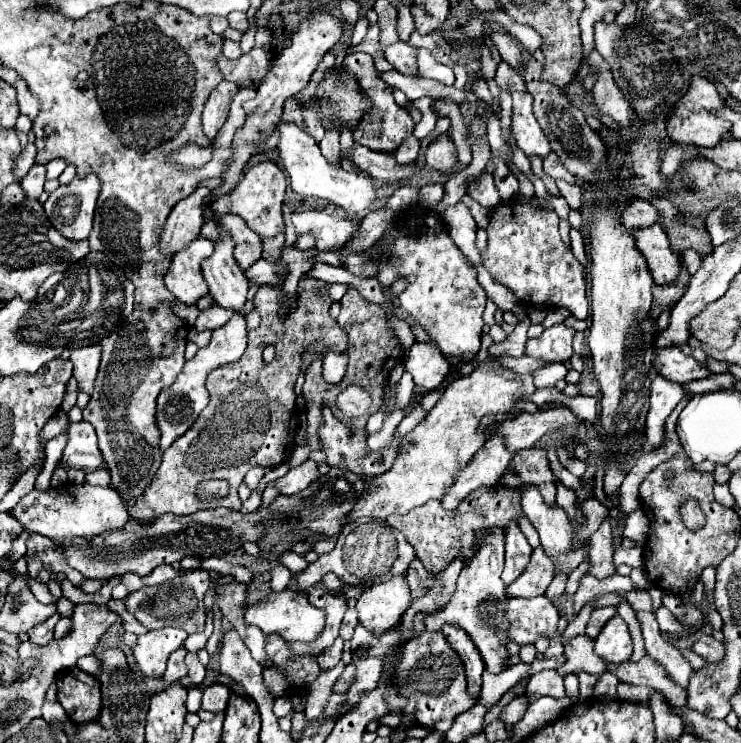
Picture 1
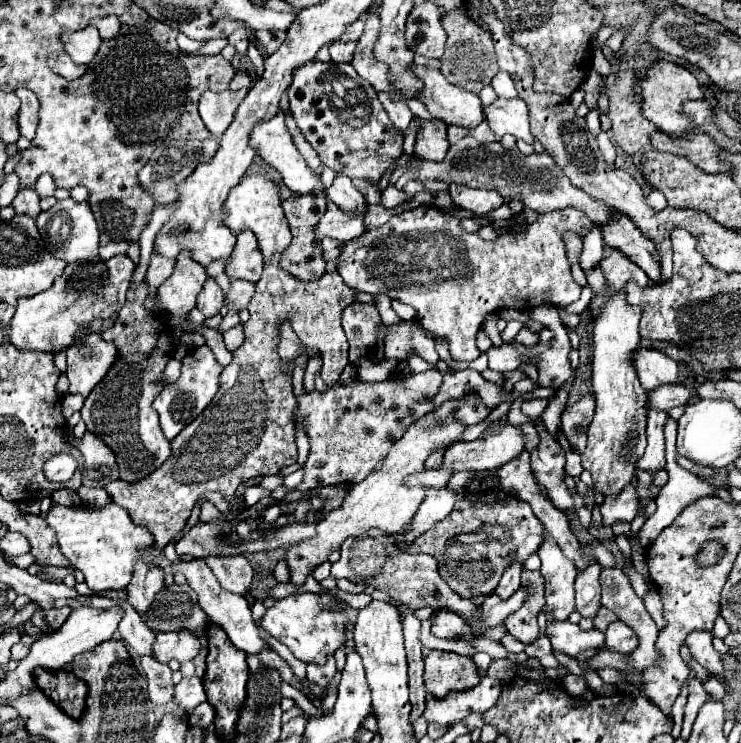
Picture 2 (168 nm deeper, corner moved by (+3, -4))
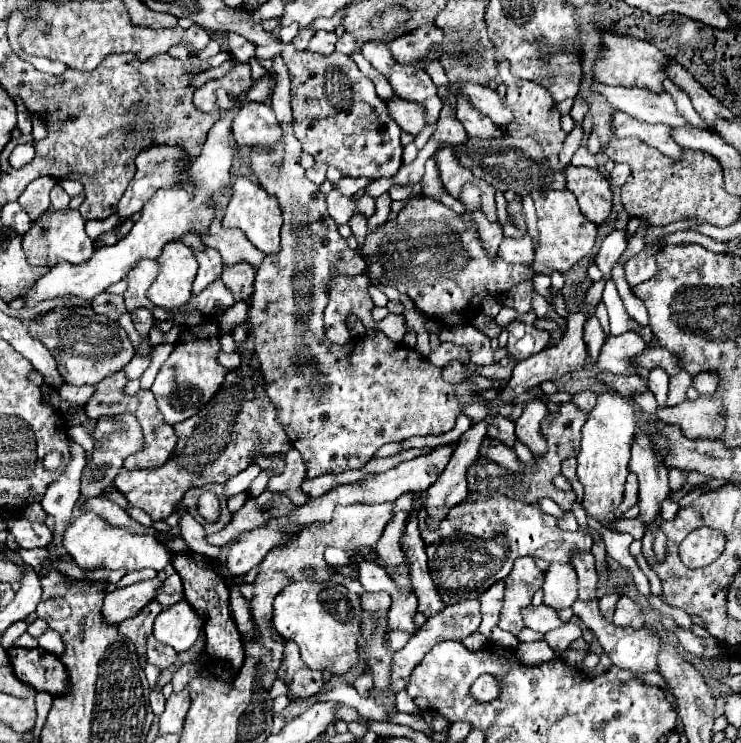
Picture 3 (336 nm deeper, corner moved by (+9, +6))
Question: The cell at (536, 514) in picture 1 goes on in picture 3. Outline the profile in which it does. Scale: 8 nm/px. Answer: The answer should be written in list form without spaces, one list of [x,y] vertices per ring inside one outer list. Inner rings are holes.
[[[549,563],[543,581],[543,603],[551,609],[571,607],[577,599],[577,577],[573,565]]]

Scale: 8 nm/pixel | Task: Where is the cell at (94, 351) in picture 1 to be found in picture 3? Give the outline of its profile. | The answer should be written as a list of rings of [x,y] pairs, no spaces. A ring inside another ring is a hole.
[[[89,307],[53,309],[38,316],[29,324],[29,335],[51,349],[63,381],[71,385],[95,385],[103,377],[121,371],[135,355],[125,329],[119,327],[119,323],[107,321],[107,317],[99,317]]]

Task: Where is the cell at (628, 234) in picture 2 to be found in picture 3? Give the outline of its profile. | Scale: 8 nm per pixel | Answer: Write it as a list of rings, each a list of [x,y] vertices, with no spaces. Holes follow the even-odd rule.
[[[569,165],[567,189],[575,193],[581,213],[589,221],[595,221],[595,225],[603,225],[609,219],[613,209],[613,191],[607,177],[599,169]]]

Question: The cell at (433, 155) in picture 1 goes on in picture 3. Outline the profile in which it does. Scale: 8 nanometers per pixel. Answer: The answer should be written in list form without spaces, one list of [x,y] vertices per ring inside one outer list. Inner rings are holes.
[[[393,97],[387,101],[391,119],[405,131],[411,135],[419,135],[423,131],[423,127],[427,125],[425,119],[425,107],[421,103],[411,103],[411,101],[403,101],[399,97]]]

